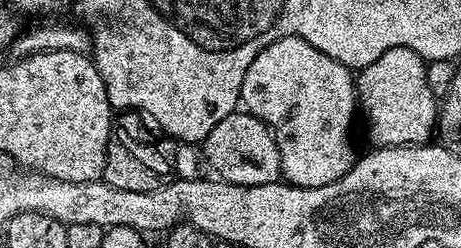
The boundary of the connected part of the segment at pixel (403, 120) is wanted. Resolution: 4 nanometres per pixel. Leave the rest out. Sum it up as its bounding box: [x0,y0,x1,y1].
[355,47,438,147]

